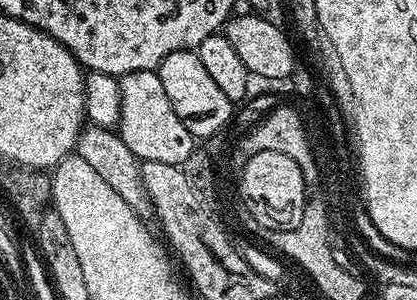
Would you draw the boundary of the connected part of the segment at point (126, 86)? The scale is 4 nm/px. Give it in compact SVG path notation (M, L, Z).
M158 71L134 72L119 80L121 90L121 110L117 131L125 146L133 150L140 161L169 162L184 165L191 153L197 148L196 137L189 134L185 122L177 118L169 98L165 95L165 86L161 86Z

